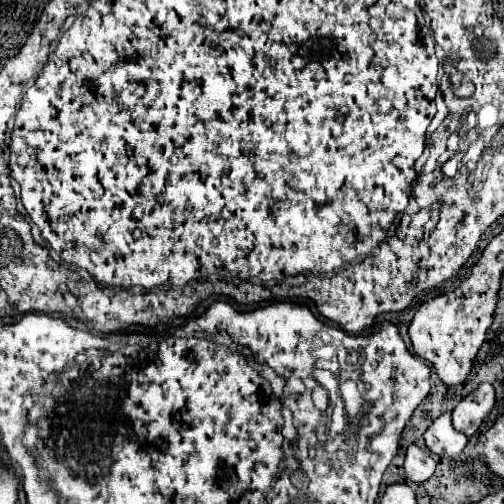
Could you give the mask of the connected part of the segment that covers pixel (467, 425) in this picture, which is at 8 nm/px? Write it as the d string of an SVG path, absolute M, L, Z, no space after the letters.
M480 384L454 408L452 412L454 428L472 438L480 430L484 418L492 412L494 406L496 406L494 388L490 384Z

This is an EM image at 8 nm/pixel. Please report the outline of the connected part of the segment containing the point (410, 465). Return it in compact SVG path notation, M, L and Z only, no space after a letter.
M414 444L408 446L406 462L404 462L404 472L408 482L412 484L426 482L434 474L434 468L436 468L436 462L426 448L418 448Z

